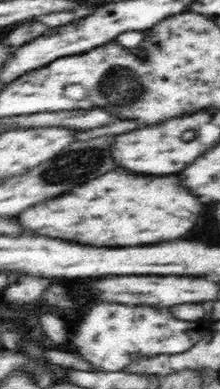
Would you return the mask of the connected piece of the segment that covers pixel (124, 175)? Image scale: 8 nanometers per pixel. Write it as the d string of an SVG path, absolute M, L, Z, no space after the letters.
M126 170L106 172L104 176L90 180L70 192L44 200L24 210L16 222L38 236L74 240L78 244L94 246L134 246L134 244L158 244L162 240L176 240L188 234L204 206L196 196L178 186L176 176L136 176Z

